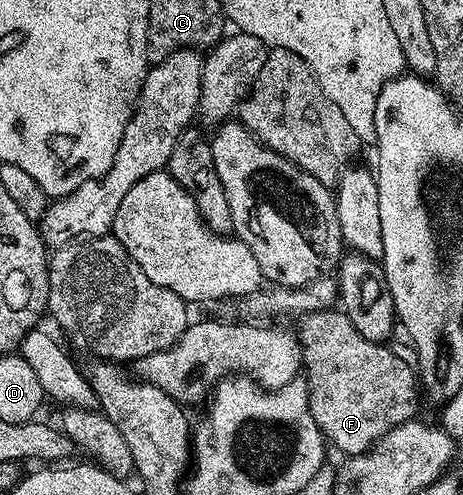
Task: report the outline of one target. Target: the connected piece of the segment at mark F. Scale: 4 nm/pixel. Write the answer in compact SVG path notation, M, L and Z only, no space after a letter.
M339 308L305 313L299 318L298 336L302 350L302 373L308 387L308 406L314 423L324 432L325 442L332 445L345 458L357 457L381 441L389 431L402 423L413 420L418 397L418 373L412 369L387 344L362 339L354 323Z

